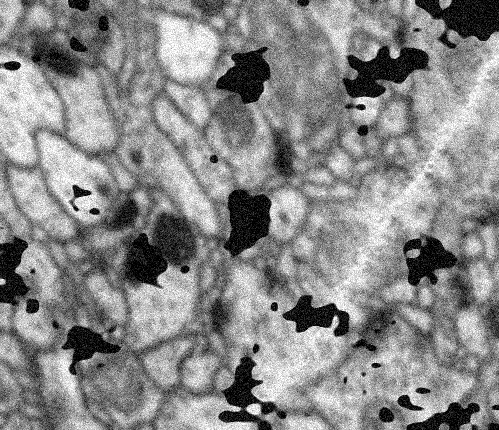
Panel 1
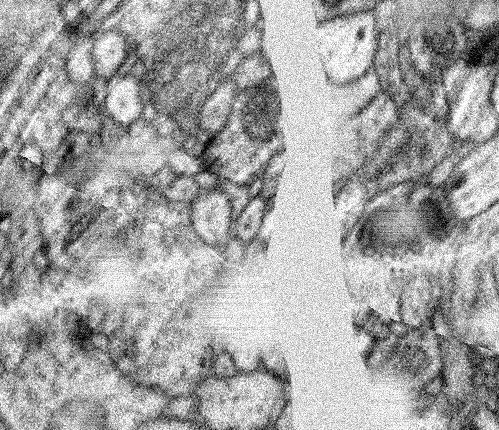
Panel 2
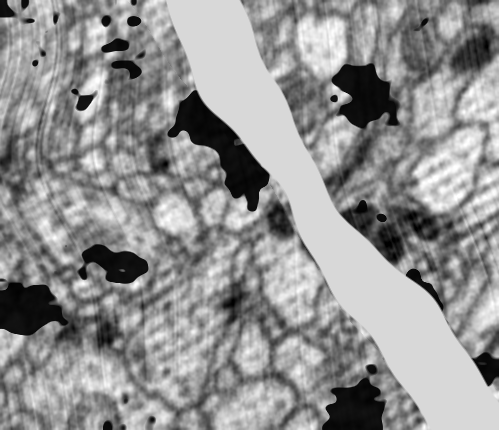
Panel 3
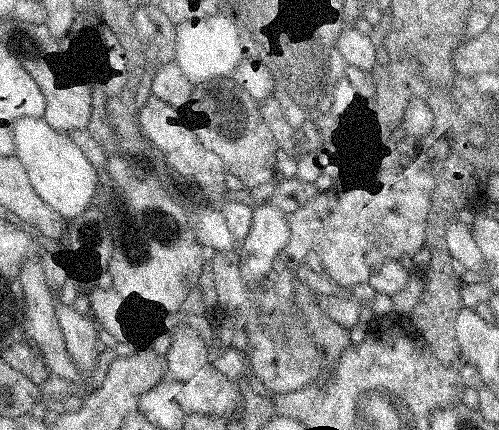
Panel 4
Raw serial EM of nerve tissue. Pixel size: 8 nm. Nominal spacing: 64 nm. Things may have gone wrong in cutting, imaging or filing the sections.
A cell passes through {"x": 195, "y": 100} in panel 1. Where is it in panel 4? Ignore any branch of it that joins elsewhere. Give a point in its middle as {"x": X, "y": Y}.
{"x": 169, "y": 84}

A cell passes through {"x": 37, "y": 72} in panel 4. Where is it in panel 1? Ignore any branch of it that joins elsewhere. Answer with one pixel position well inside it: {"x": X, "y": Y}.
{"x": 91, "y": 128}

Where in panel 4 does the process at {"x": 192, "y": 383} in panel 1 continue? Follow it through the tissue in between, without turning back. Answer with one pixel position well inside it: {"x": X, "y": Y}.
{"x": 188, "y": 358}

